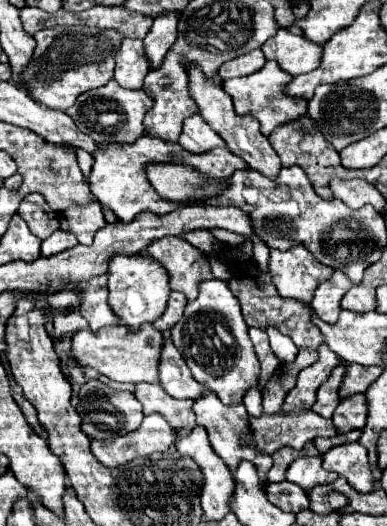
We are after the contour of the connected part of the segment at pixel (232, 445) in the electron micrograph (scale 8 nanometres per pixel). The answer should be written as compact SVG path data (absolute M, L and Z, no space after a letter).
M204 387L204 397L194 401L194 413L196 413L196 421L198 425L202 425L208 431L210 437L210 445L212 449L218 453L218 457L228 465L228 469L232 471L232 465L236 465L236 461L252 461L252 465L256 465L256 471L260 473L260 487L266 493L266 473L272 465L272 457L266 453L260 453L256 449L256 445L242 445L244 441L244 433L248 433L248 411L242 403L234 403L234 405L224 405L212 391L208 391Z

